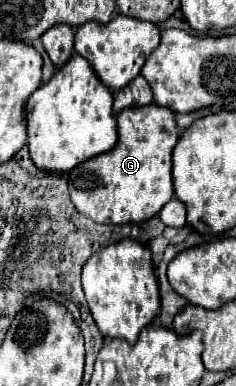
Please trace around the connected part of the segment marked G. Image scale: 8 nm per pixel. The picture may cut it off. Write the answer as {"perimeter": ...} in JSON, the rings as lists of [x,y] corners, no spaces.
{"perimeter":[[[156,103],[124,109],[116,115],[118,143],[108,153],[78,165],[68,179],[76,209],[96,223],[142,223],[154,217],[172,197],[172,149],[178,141],[174,113]]]}

